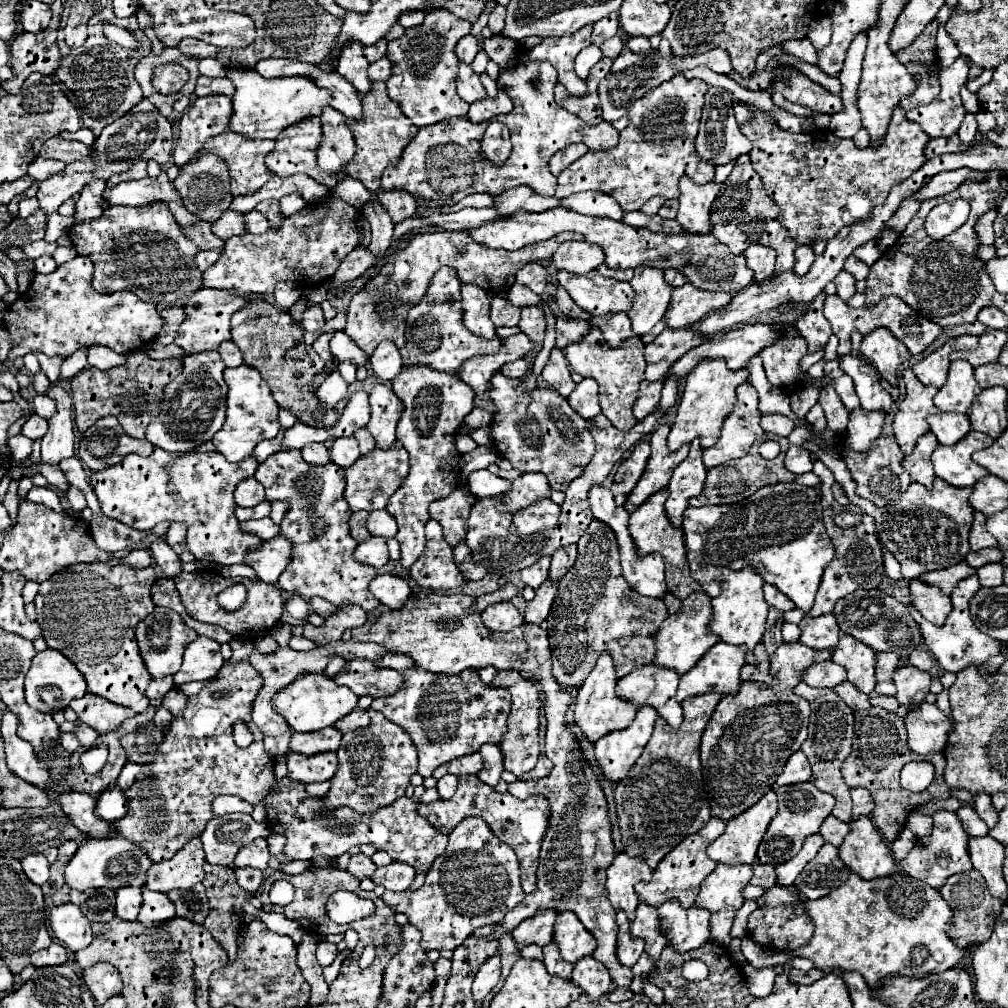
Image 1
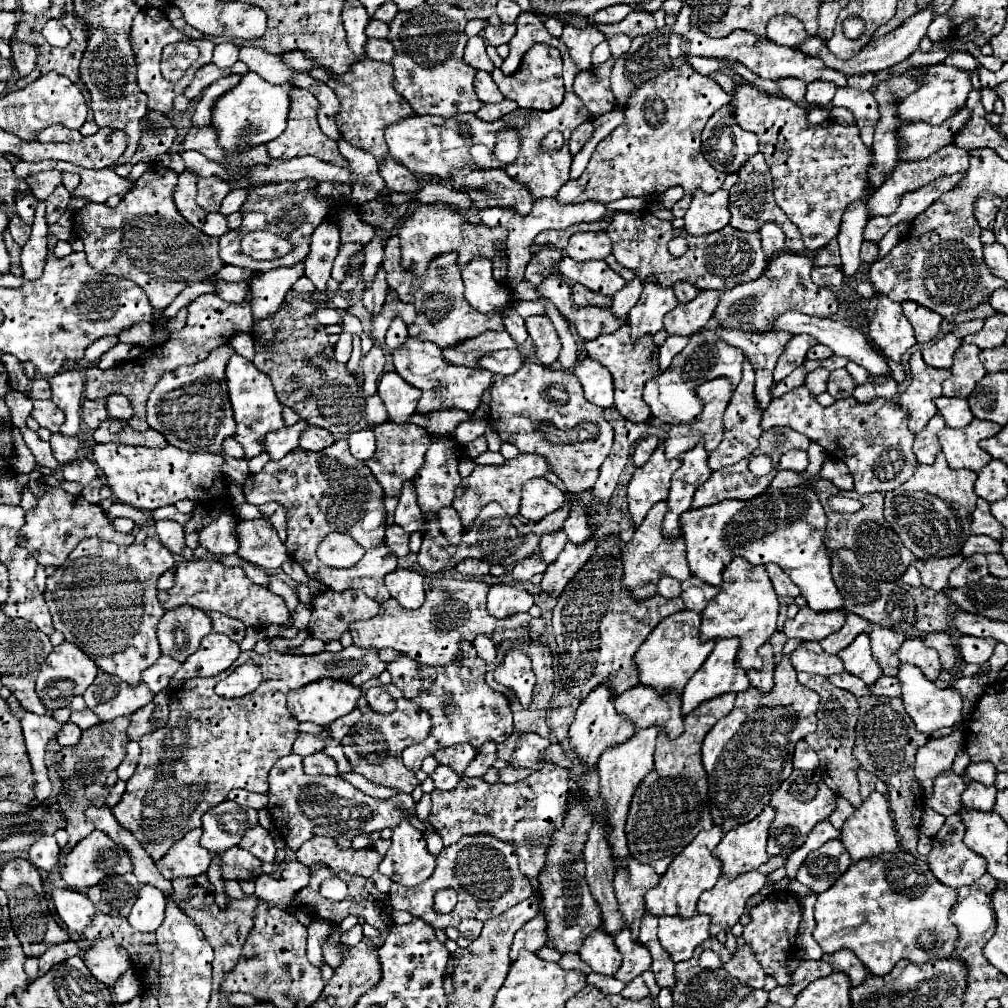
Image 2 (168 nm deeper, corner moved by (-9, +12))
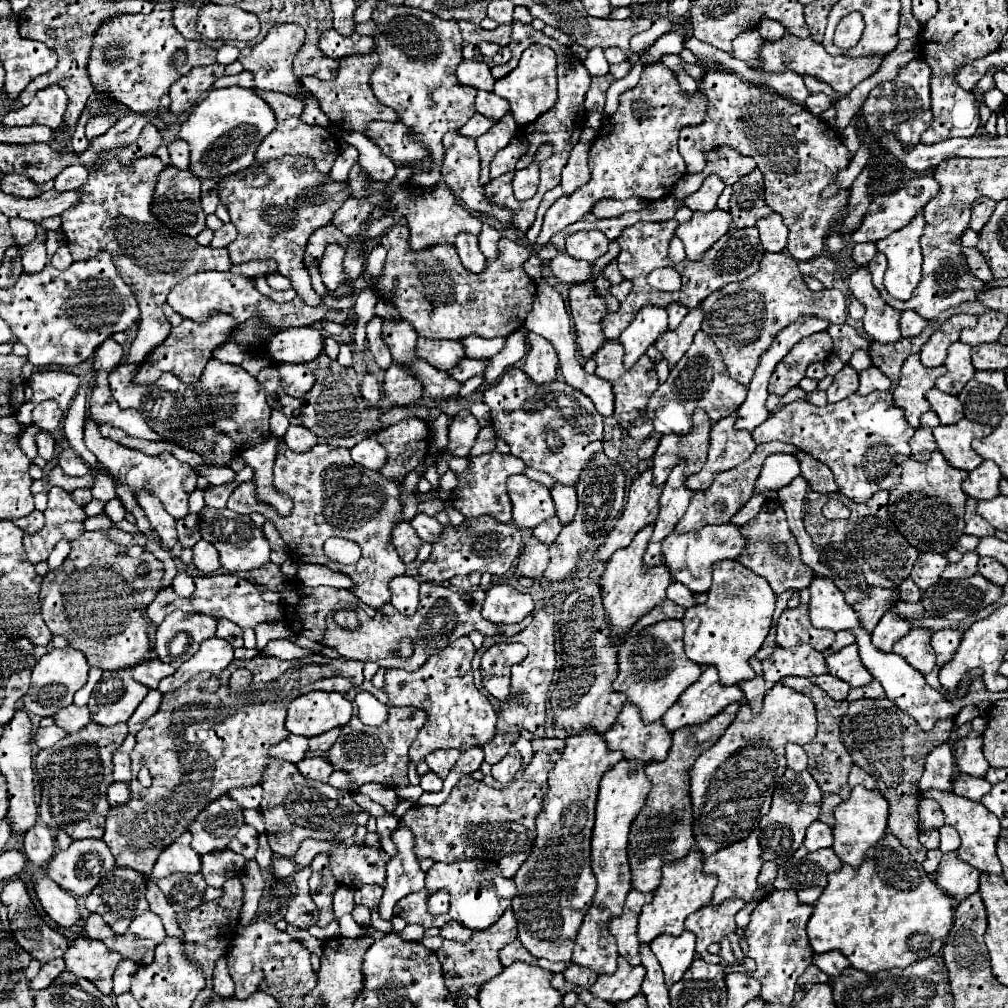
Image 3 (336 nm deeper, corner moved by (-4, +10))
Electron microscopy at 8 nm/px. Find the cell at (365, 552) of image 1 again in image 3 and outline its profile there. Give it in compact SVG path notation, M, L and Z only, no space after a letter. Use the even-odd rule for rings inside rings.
M398 522L396 528L392 530L392 544L398 550L398 556L402 558L402 562L412 562L416 558L416 552L422 544L422 540L418 538L418 534L414 534L414 530L408 526L408 522Z

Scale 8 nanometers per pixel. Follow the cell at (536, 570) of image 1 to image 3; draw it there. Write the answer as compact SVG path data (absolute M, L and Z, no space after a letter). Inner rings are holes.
M550 518L534 528L534 538L538 538L542 544L550 546L556 540L556 536L560 534L560 530L562 530L562 524L558 522L558 518Z

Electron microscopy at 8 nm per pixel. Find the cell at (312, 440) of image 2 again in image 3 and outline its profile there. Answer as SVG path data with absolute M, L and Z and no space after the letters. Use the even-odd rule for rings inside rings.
M290 426L284 434L284 444L294 452L308 452L318 444L318 436L304 426Z

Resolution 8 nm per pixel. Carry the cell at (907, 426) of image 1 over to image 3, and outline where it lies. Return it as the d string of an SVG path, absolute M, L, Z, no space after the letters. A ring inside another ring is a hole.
M912 354L904 366L900 384L894 390L894 404L906 412L910 426L920 426L920 416L930 410L930 402L924 398L924 392L934 388L934 380L946 374L946 366L926 368L920 364L920 356Z

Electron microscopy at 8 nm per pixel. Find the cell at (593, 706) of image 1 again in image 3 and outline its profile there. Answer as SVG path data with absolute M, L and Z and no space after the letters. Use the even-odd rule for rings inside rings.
M584 728L566 738L564 754L550 770L550 790L544 798L542 812L536 818L538 838L534 850L512 878L518 886L518 894L512 902L518 922L518 938L536 958L552 962L570 962L572 958L578 928L596 894L596 878L590 866L590 844L598 784L608 766L614 766L620 760L620 750L610 750L604 734Z

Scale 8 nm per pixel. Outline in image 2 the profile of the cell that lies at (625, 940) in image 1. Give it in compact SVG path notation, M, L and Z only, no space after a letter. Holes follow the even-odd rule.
M623 928L615 936L615 944L617 944L619 952L623 954L623 966L615 974L617 980L627 984L633 978L641 976L651 966L651 954L647 952L647 948L643 948L643 944L639 944L639 942L635 942L631 938L631 930L629 928Z

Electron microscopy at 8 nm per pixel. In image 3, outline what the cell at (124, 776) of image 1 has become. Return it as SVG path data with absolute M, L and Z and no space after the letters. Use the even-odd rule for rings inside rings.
M128 734L124 744L114 752L114 772L112 772L112 776L114 776L116 782L124 782L124 784L130 782L130 752L132 752L134 744L136 744L134 736Z

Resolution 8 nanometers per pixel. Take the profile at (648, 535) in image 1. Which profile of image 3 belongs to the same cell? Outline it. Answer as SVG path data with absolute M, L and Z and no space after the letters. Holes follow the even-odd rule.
M652 526L642 528L634 540L630 542L630 546L620 548L612 554L612 558L606 564L604 574L600 576L600 584L604 588L604 608L606 608L606 620L612 626L612 634L620 636L624 634L630 626L634 626L634 622L650 608L654 608L656 604L660 604L666 598L666 588L672 582L672 574L668 570L668 566L660 564L660 566L652 566L652 568L644 568L644 552L646 546L650 542L652 536Z

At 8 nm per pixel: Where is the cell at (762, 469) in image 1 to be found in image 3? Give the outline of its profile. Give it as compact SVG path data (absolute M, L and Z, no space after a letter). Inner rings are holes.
M766 442L766 444L758 444L754 454L738 464L736 468L730 468L726 472L720 472L716 474L714 482L708 486L708 490L698 490L694 492L692 500L690 500L690 506L684 514L684 518L678 522L676 526L676 532L686 532L686 530L698 530L710 522L730 522L730 518L750 500L750 496L754 494L754 486L756 486L756 480L760 476L760 470L762 470L762 464L766 460L766 456L770 454L776 454L776 452L786 452L786 450L794 450L794 454L798 454L800 450L792 444L784 444L784 442Z

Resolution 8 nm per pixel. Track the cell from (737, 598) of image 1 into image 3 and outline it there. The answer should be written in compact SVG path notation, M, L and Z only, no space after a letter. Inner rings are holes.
M724 560L714 566L712 586L704 604L686 610L684 622L684 648L692 662L716 666L722 684L736 684L754 678L748 660L754 656L768 636L774 612L774 592L770 584L734 560Z

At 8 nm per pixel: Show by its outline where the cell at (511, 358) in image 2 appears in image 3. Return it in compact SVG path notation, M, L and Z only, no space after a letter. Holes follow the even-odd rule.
M464 358L458 366L454 366L450 370L450 376L456 378L458 382L466 382L472 376L484 374L484 370L488 368L488 364L490 364L488 358Z

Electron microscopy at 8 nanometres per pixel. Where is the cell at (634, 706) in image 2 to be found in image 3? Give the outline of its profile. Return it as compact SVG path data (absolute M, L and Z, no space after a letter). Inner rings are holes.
M624 704L616 722L604 732L604 738L612 750L624 752L624 758L628 758L632 762L632 768L636 764L648 764L652 760L664 760L668 756L668 750L672 744L672 734L666 730L666 726L660 720L644 724L640 718L638 706L632 706L632 704Z

